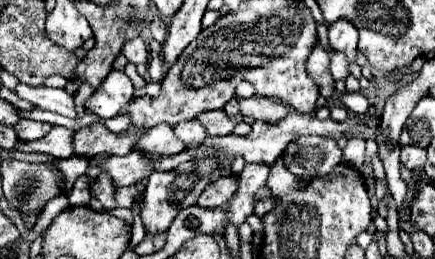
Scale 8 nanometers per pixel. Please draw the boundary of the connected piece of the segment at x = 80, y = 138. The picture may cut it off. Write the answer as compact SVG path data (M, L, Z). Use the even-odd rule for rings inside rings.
M91 124L75 132L73 136L73 156L93 160L103 154L117 154L125 156L131 152L133 142L141 136L145 130L129 130L125 132L111 132L105 124Z

